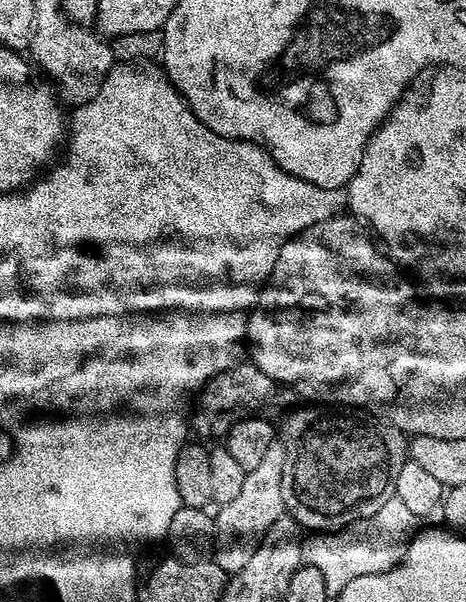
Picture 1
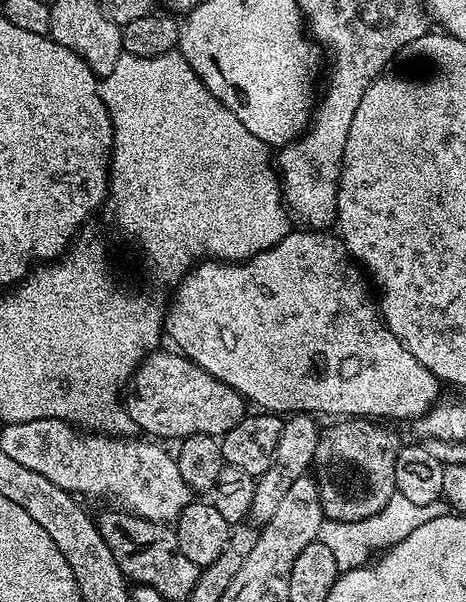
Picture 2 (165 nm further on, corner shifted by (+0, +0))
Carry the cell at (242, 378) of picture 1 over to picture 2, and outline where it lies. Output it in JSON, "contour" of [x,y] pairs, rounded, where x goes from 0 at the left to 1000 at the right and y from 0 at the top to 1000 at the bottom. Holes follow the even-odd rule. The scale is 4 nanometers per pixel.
{"contour":[[[352,583],[318,586],[279,633],[270,683],[285,706],[309,716],[303,719],[345,733],[371,734],[397,731],[416,721],[470,728],[528,689],[526,679],[504,671],[504,663],[472,664],[472,658],[491,656],[494,646],[487,641],[468,636],[448,618],[427,611],[384,583]]]}

